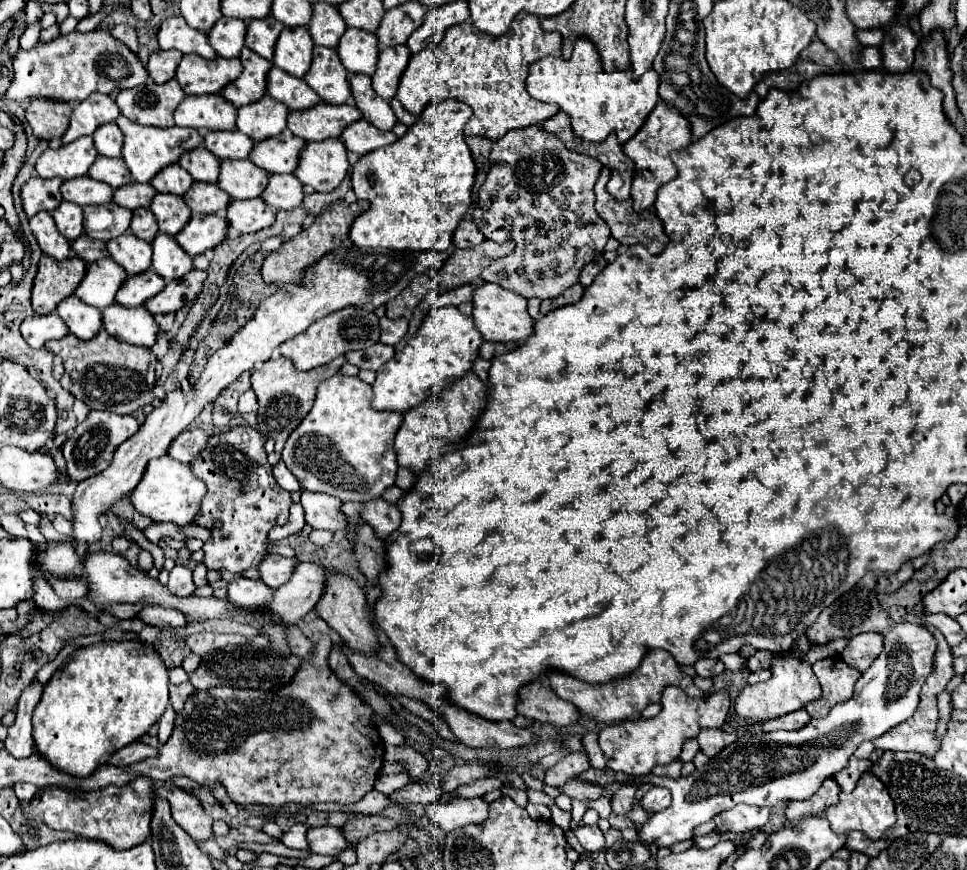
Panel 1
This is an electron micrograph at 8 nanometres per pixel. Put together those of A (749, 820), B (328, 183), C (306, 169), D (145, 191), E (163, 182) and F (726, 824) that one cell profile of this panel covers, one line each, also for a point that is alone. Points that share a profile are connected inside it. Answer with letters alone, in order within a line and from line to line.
A F
B C
D
E

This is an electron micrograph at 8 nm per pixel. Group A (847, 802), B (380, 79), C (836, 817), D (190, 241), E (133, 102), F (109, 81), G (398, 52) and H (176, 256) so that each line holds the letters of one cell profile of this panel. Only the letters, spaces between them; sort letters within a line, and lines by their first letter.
A C
B G
D
E
F
H

